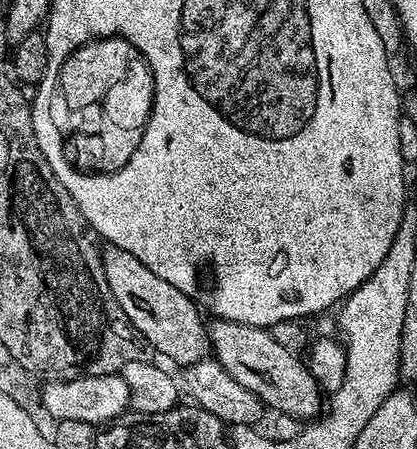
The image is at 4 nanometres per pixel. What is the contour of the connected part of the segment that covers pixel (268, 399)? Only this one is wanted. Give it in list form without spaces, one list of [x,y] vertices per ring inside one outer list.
[[[221,318],[211,319],[208,331],[213,359],[224,366],[224,370],[228,370],[240,386],[252,390],[267,409],[275,408],[301,422],[312,421],[323,411],[324,393],[310,372],[307,361],[301,355],[284,350],[284,346],[272,338],[270,331]]]

